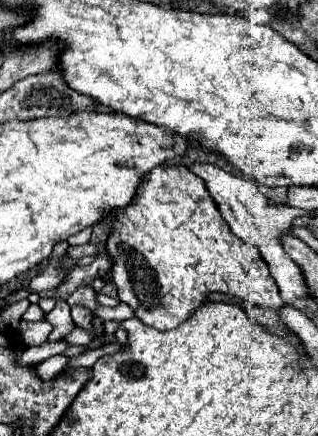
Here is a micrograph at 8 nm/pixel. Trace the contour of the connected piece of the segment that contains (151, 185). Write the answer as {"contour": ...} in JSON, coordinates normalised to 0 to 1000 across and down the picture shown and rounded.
{"contour":[[[500,378],[469,392],[437,429],[412,470],[387,479],[343,484],[324,507],[343,507],[343,539],[330,571],[355,594],[349,635],[374,663],[374,686],[418,704],[425,727],[437,727],[469,750],[525,759],[575,741],[613,704],[645,695],[651,672],[695,667],[770,686],[764,704],[783,727],[808,741],[827,741],[852,764],[896,768],[909,755],[877,736],[871,709],[890,704],[865,640],[846,631],[846,612],[827,599],[808,567],[764,557],[720,521],[714,507],[689,493],[689,479],[664,461],[645,420],[575,378]]]}

